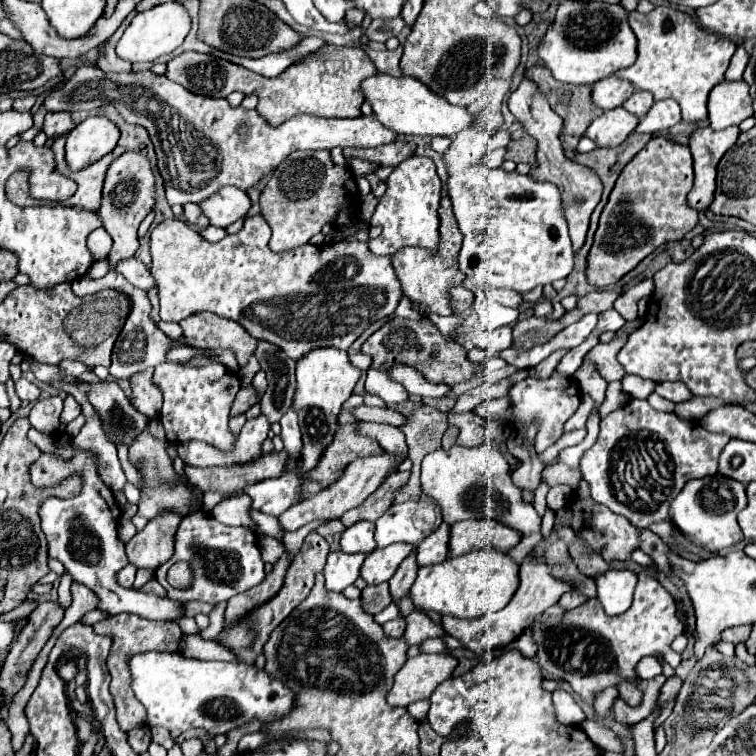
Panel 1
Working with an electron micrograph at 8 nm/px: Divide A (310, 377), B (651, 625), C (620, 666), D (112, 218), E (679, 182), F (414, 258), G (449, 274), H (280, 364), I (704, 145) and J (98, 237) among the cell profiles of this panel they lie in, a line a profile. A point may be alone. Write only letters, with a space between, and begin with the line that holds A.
A
B C
D
E
F G
H
I
J

